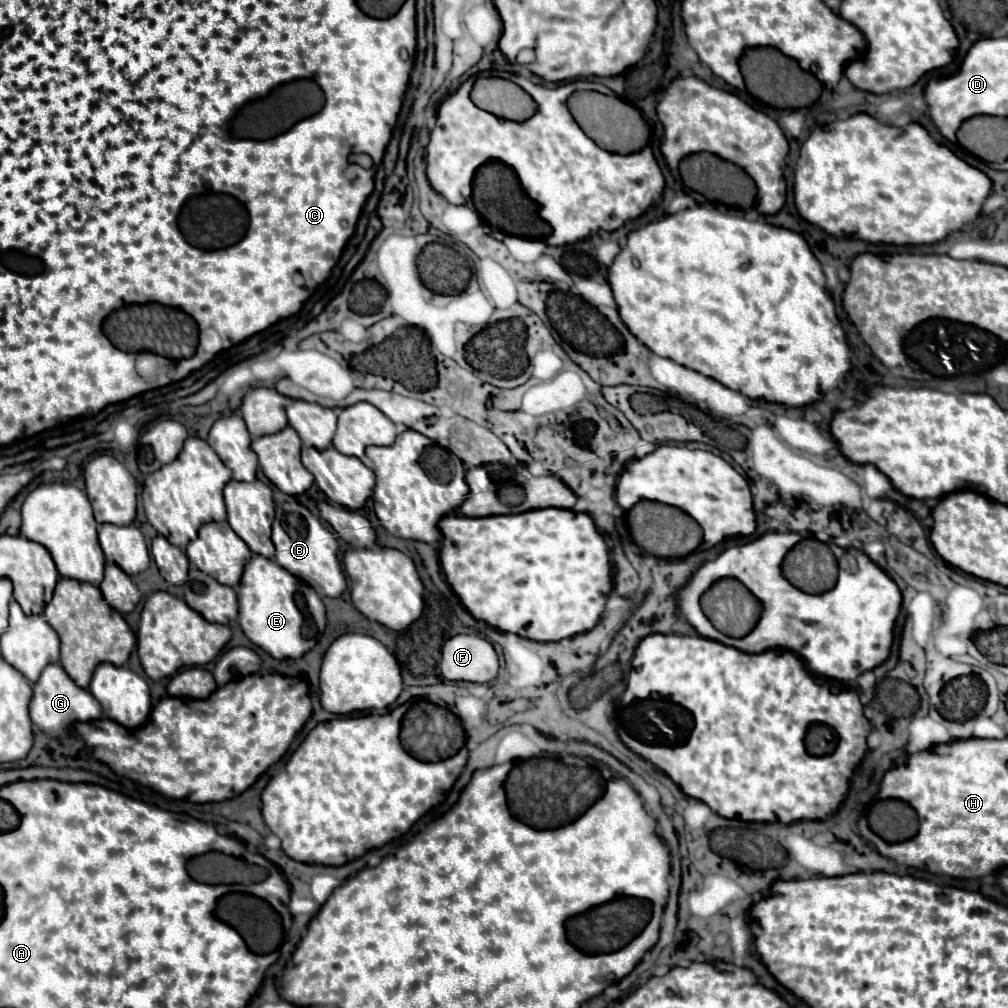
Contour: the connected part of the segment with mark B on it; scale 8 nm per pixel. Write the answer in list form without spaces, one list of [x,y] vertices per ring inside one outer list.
[[[274,492],[276,518],[272,524],[272,542],[276,546],[276,562],[296,578],[310,584],[320,596],[338,598],[346,590],[346,578],[338,560],[338,542],[334,534],[320,524],[320,520],[302,506],[294,496]]]

